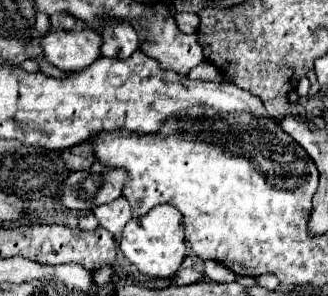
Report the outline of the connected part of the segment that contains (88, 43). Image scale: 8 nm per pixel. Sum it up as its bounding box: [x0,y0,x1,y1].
[42,29,102,71]

